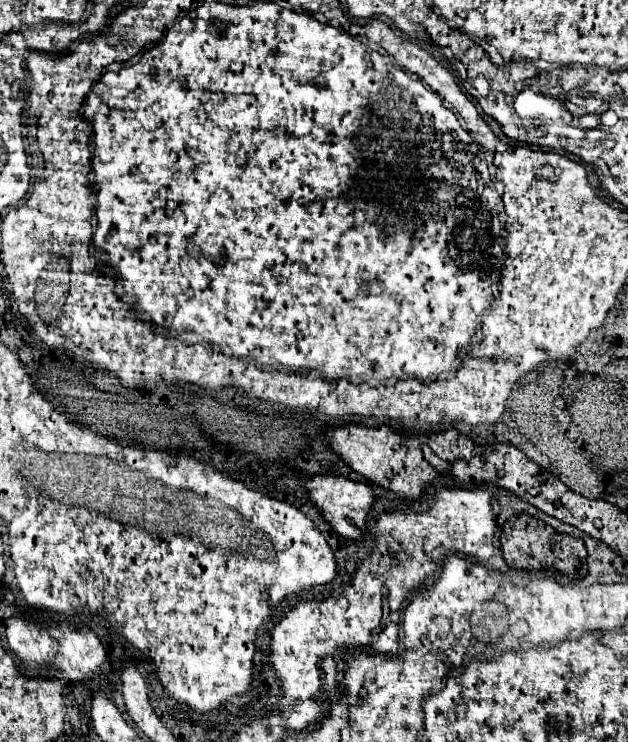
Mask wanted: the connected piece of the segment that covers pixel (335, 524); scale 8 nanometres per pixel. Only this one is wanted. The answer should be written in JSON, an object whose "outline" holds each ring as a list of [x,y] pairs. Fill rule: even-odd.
{"outline":[[[316,475],[310,481],[304,481],[304,487],[310,491],[312,501],[318,505],[318,509],[324,513],[326,521],[332,525],[332,529],[344,537],[350,539],[364,539],[366,537],[366,521],[368,511],[376,503],[376,493],[366,483],[356,483],[340,475]]]}

